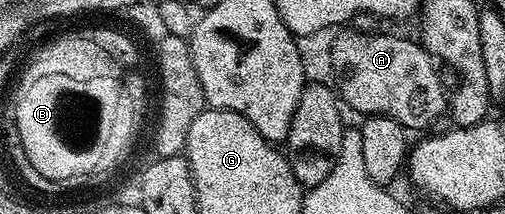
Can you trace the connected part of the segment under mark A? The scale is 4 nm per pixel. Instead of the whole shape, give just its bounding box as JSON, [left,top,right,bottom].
[330,32,448,130]

